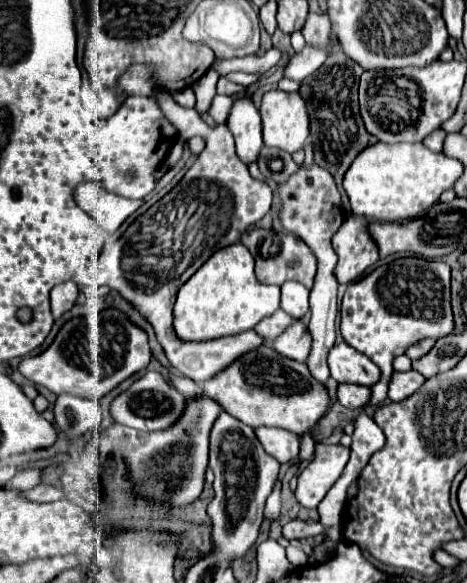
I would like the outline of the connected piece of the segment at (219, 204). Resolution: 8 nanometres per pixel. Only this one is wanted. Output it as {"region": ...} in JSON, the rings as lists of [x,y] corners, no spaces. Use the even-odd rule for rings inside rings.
{"region":[[[159,91],[153,97],[161,105],[165,117],[179,131],[180,138],[184,138],[184,135],[187,135],[187,139],[189,135],[201,135],[205,137],[207,145],[185,177],[171,189],[171,193],[139,215],[109,247],[105,255],[105,285],[117,291],[151,323],[169,363],[181,375],[201,383],[225,369],[239,355],[257,349],[263,339],[255,331],[245,331],[213,341],[181,341],[173,331],[173,303],[177,291],[215,251],[237,243],[239,237],[271,209],[271,187],[255,181],[249,175],[249,169],[239,161],[233,149],[233,133],[229,133],[227,125],[209,127],[195,109],[177,105],[167,91]],[[183,255],[185,263],[189,263],[185,273],[179,265]]]}

